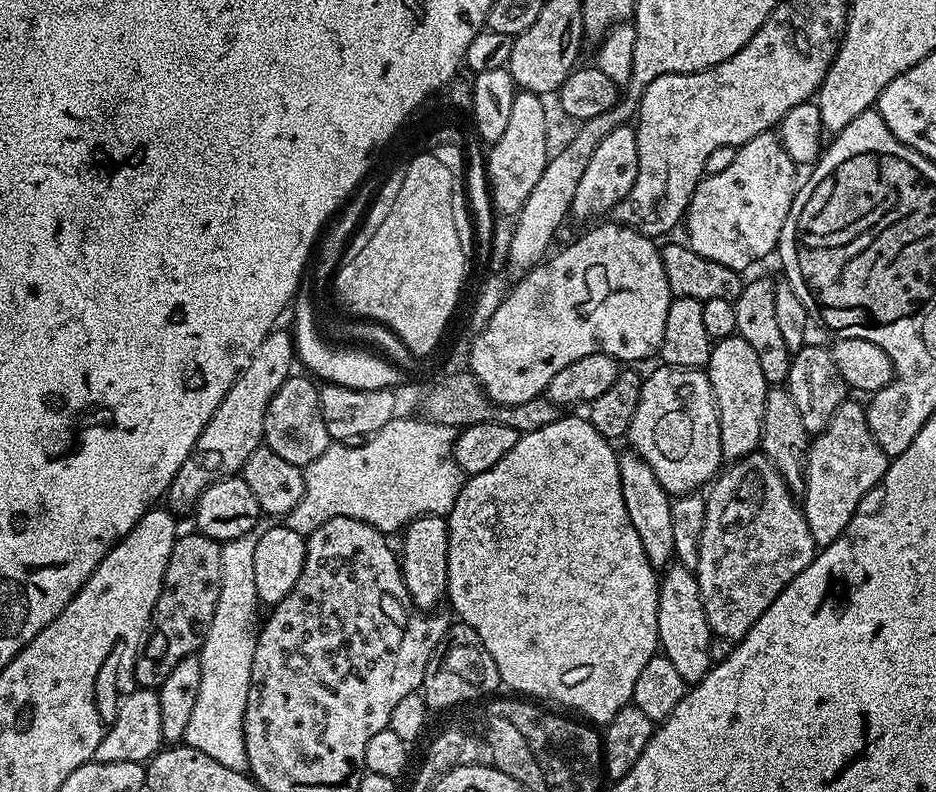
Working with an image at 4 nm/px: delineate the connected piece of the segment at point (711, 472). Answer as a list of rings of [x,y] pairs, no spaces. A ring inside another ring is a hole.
[[[659,367],[649,374],[648,380],[646,376],[641,383],[638,410],[634,410],[634,418],[628,427],[626,440],[627,443],[632,443],[629,444],[631,451],[641,456],[646,466],[650,466],[650,470],[654,470],[654,478],[658,478],[669,497],[675,498],[703,489],[721,471],[724,455],[720,445],[716,399],[707,375],[694,368]]]

